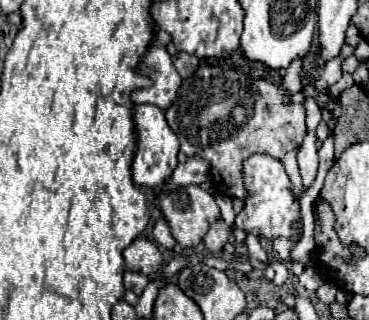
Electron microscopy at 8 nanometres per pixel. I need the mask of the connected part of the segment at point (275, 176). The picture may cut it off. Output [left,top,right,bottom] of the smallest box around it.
[234,154,302,240]

